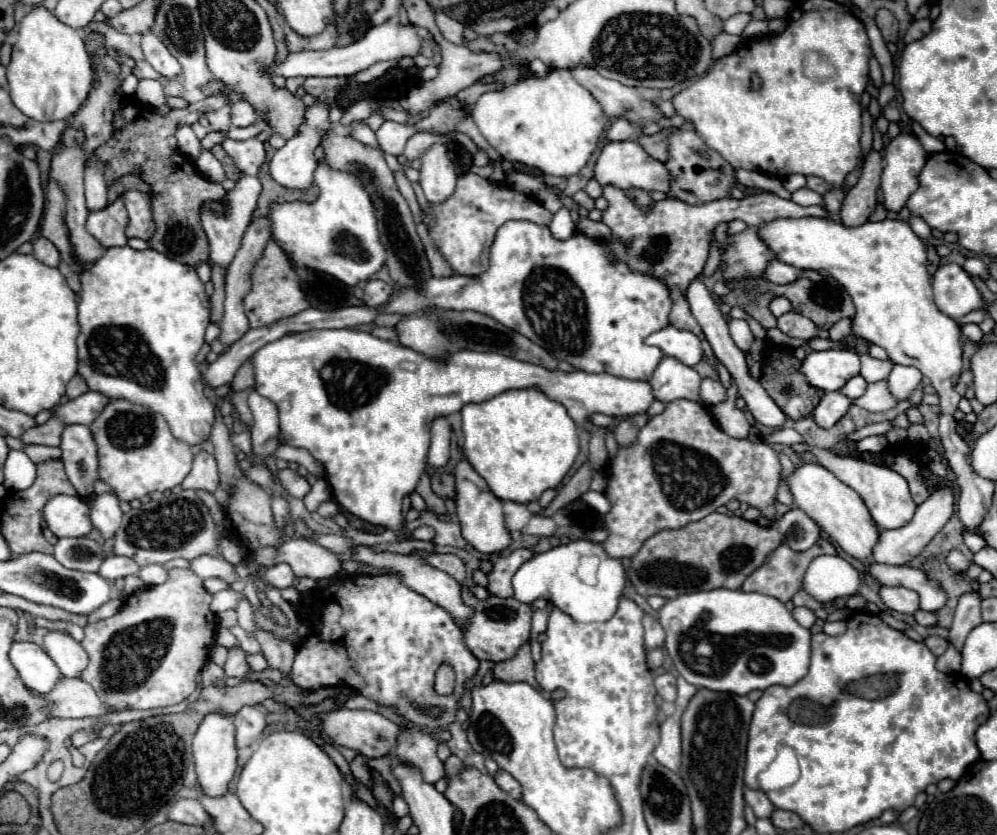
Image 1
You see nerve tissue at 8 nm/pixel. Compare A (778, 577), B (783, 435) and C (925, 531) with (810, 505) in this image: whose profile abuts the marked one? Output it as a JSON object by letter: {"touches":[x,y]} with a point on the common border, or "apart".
{"A":{"touches":[831,541]},"B":"apart","C":{"touches":[875,545]}}

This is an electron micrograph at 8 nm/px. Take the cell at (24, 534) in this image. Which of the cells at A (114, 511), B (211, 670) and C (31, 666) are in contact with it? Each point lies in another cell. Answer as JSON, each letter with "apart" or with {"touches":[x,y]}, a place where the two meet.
{"A":"apart","B":"apart","C":"apart"}

